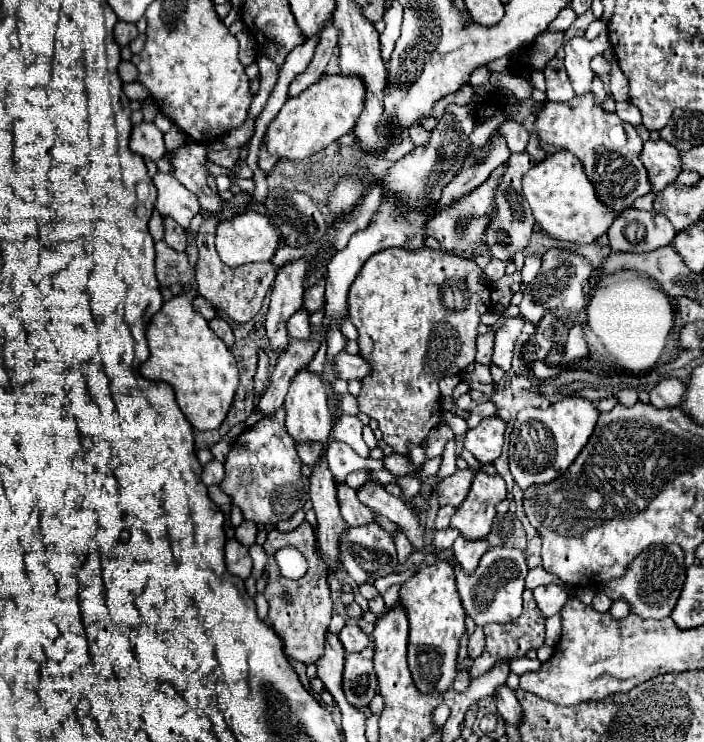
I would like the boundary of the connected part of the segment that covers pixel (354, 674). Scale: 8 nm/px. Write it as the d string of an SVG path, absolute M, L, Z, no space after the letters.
M349 653L345 657L343 693L357 709L365 709L371 703L373 695L377 693L377 677L371 659L361 657L359 653Z

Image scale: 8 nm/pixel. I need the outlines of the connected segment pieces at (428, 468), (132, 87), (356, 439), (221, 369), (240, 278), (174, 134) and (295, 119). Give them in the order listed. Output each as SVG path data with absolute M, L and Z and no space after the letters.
M436 457L434 459L431 459L427 461L421 469L419 469L416 472L416 477L419 479L419 481L423 481L424 478L434 475L438 470L442 463L442 457Z
M127 83L125 87L123 87L123 91L125 91L125 95L131 99L131 101L145 101L147 97L149 97L149 91L141 85L141 83Z
M343 415L337 425L333 425L331 439L343 441L355 449L355 453L361 453L361 457L369 457L369 447L365 445L362 437L363 423L355 415Z
M189 287L171 301L163 303L161 311L153 315L147 325L147 341L151 357L141 365L139 373L151 381L167 383L173 393L179 409L193 425L195 431L217 429L231 407L233 395L239 385L237 361L225 343L209 329L205 317L193 311L193 295Z
M217 213L207 215L197 231L197 251L199 251L197 267L195 267L197 287L199 287L199 295L205 297L213 307L223 309L235 323L243 325L243 323L249 323L259 313L263 299L273 285L275 267L269 261L267 263L249 263L249 265L235 267L235 269L225 265L219 259L219 255L215 251L215 243L213 243L219 219L221 219L221 215L217 215Z
M173 127L171 131L167 131L167 133L163 135L163 139L165 139L165 147L167 147L169 153L185 143L185 135L183 135L181 131L177 131L177 127Z
M325 73L317 83L297 97L289 97L265 133L267 151L277 157L303 159L349 133L365 105L365 85L357 75Z

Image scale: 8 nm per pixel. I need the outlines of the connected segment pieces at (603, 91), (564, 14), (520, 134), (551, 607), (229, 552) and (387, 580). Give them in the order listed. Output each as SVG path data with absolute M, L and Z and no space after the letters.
M595 77L595 81L593 81L593 85L591 85L591 93L595 95L597 105L603 105L603 103L605 103L605 99L609 97L607 87L605 87L605 85L603 85L603 81L601 81L601 79L597 79L597 77Z
M567 7L567 9L563 9L563 11L561 11L553 21L551 21L549 29L551 29L551 31L555 31L555 29L563 29L563 31L567 31L569 25L575 21L575 17L577 17L577 15L573 13L573 9Z
M505 121L501 125L501 135L505 135L507 145L509 145L511 151L515 151L515 153L523 153L525 151L529 133L527 133L527 129L521 123L517 123L517 121Z
M545 585L545 587L537 587L533 589L533 595L535 595L535 601L537 601L537 607L541 609L541 613L545 617L553 617L557 615L565 601L567 601L567 591L563 591L559 585Z
M229 539L225 545L225 565L231 575L247 579L251 575L251 557L249 549L235 539Z
M416 565L412 566L406 572L402 572L399 574L389 574L385 577L377 578L374 582L374 586L379 592L380 595L387 591L387 589L394 584L403 584L406 582L411 576L414 575L415 571L417 571L418 567Z

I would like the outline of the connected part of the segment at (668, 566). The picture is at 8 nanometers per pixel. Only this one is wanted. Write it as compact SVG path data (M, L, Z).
M651 545L645 551L641 551L625 571L623 577L617 577L601 587L601 591L617 601L623 599L629 603L631 611L643 619L665 619L671 615L679 593L685 583L685 555L679 545Z

